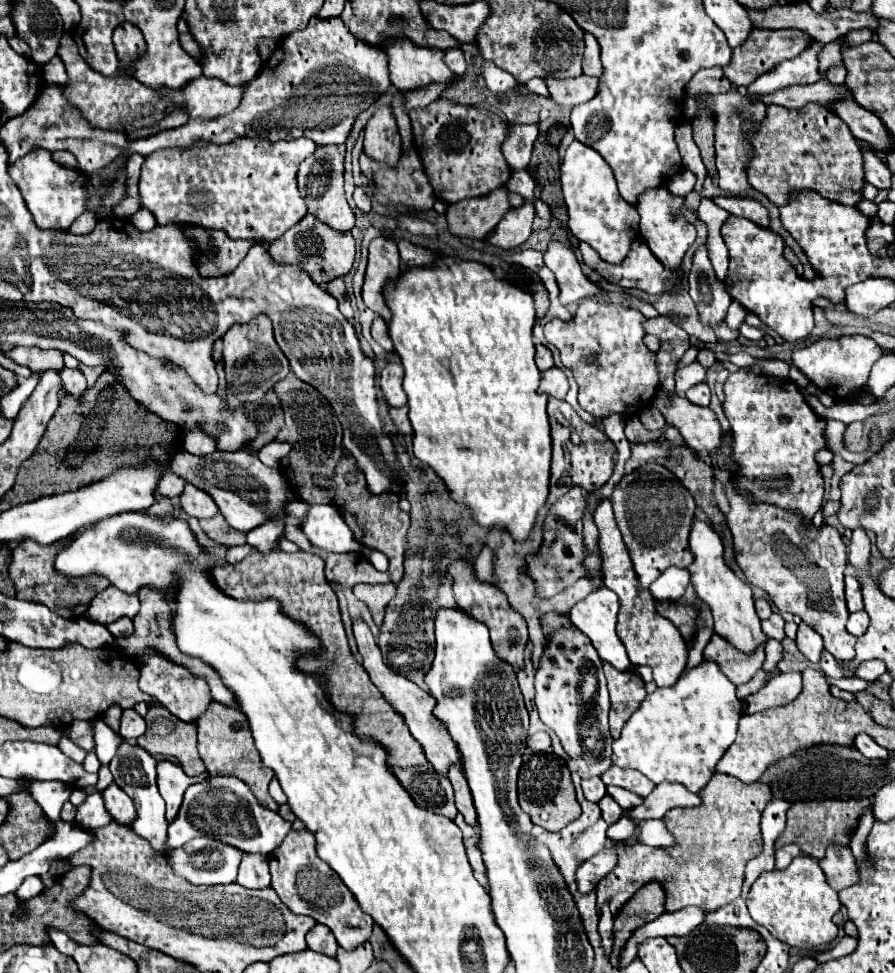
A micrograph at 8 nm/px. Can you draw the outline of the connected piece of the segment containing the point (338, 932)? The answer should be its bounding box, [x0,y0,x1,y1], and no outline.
[268,831,374,951]

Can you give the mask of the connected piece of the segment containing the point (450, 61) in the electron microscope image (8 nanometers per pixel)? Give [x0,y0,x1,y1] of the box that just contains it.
[444,49,467,77]

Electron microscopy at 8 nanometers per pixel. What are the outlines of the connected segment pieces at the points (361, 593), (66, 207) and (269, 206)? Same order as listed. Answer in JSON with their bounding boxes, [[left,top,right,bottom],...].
[[354,583,396,627],[8,147,88,231],[140,139,320,241]]

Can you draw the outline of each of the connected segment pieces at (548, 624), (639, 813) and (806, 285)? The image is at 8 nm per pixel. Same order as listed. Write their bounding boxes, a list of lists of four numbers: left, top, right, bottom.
[[542,613,572,637],[630,783,702,821],[722,217,814,341]]

